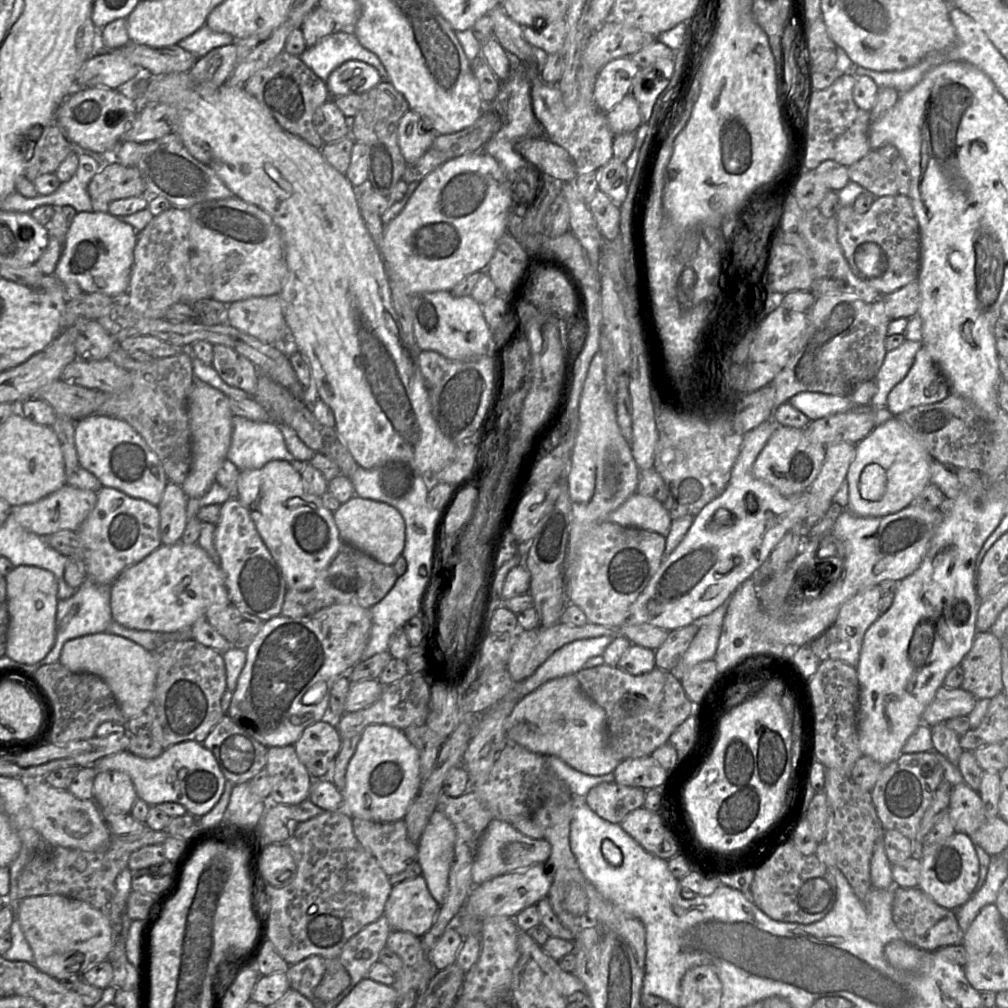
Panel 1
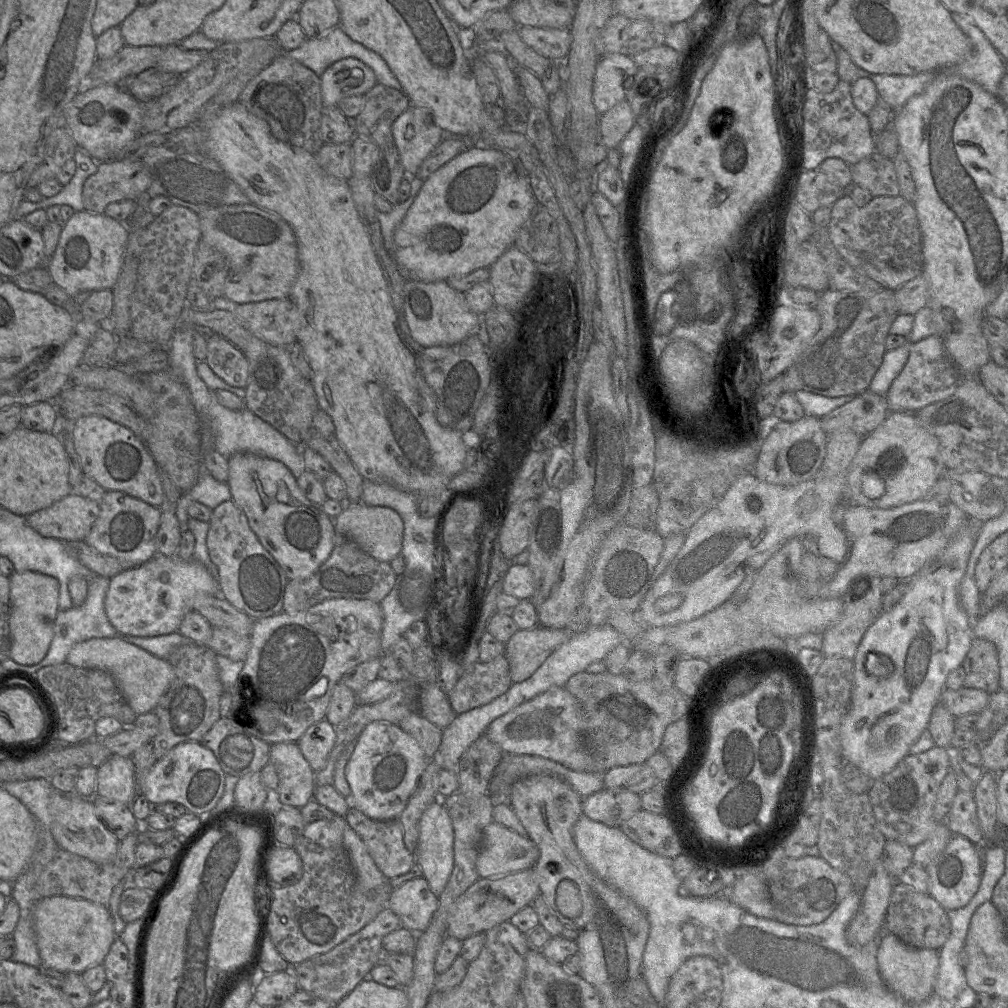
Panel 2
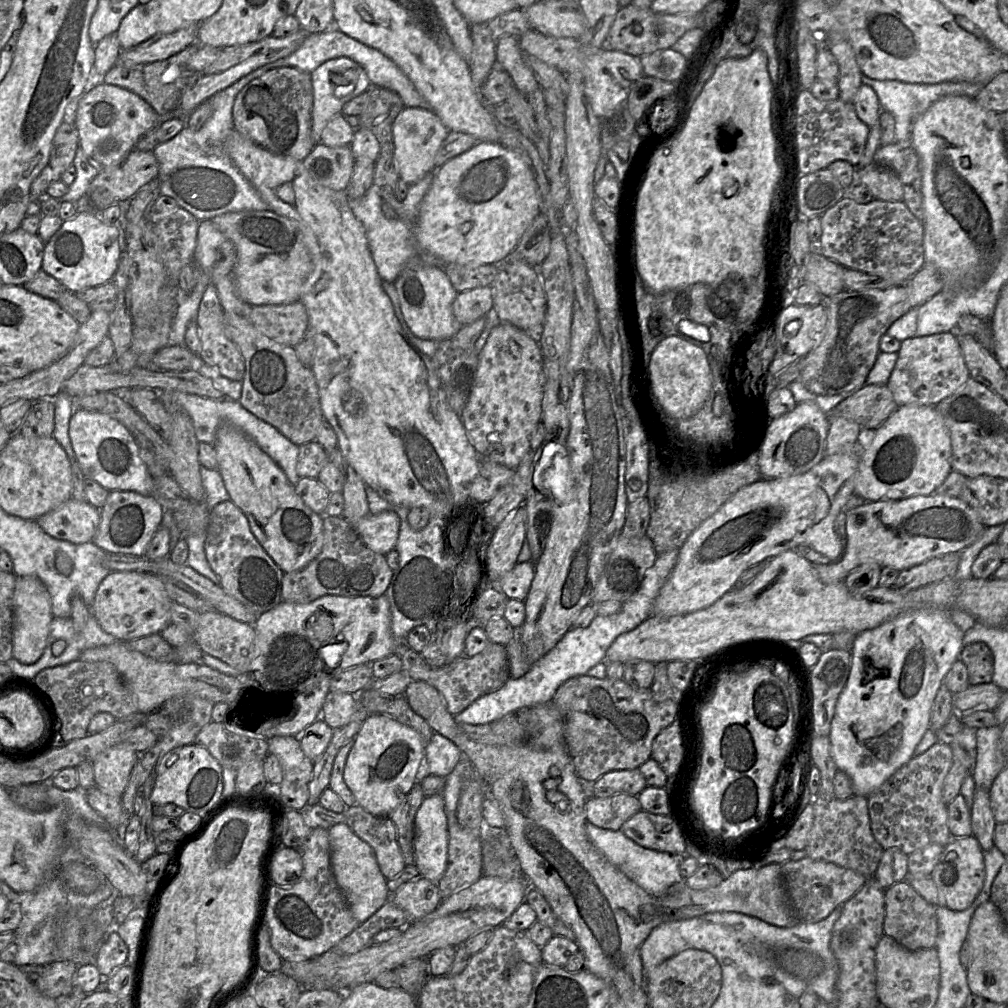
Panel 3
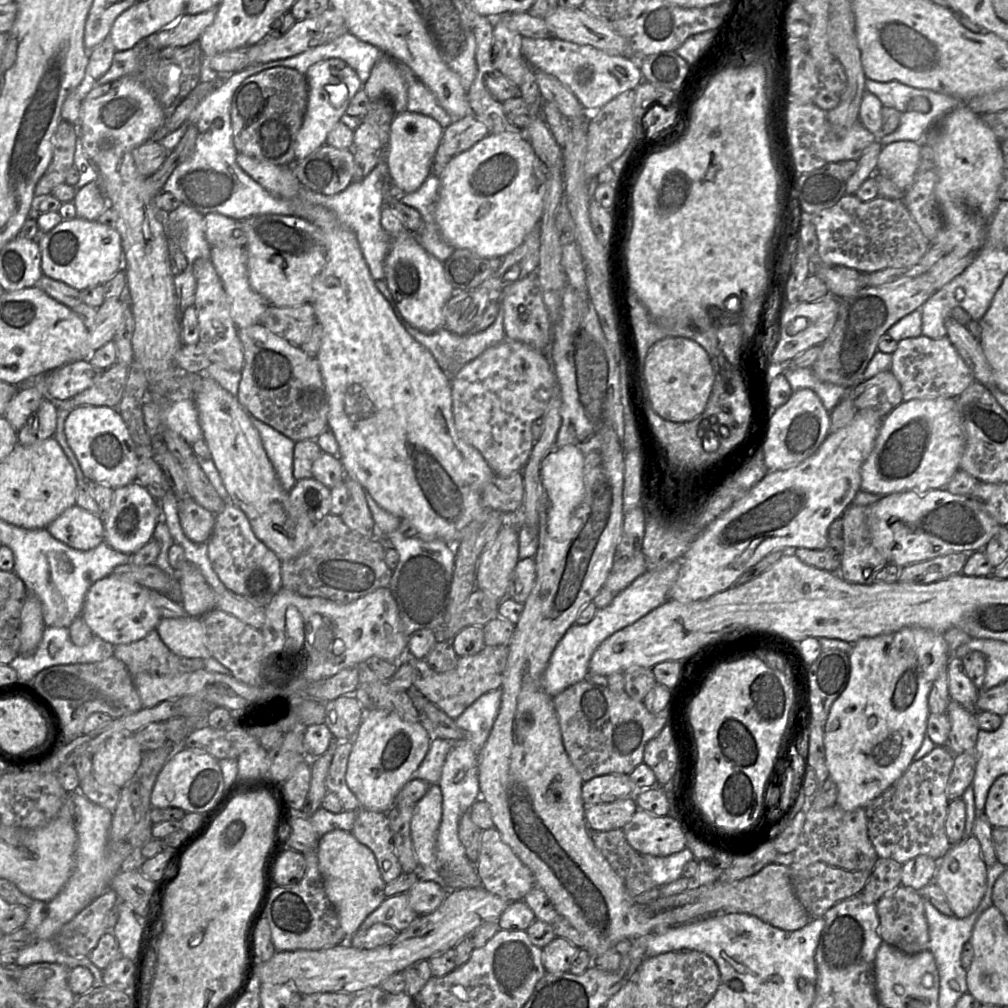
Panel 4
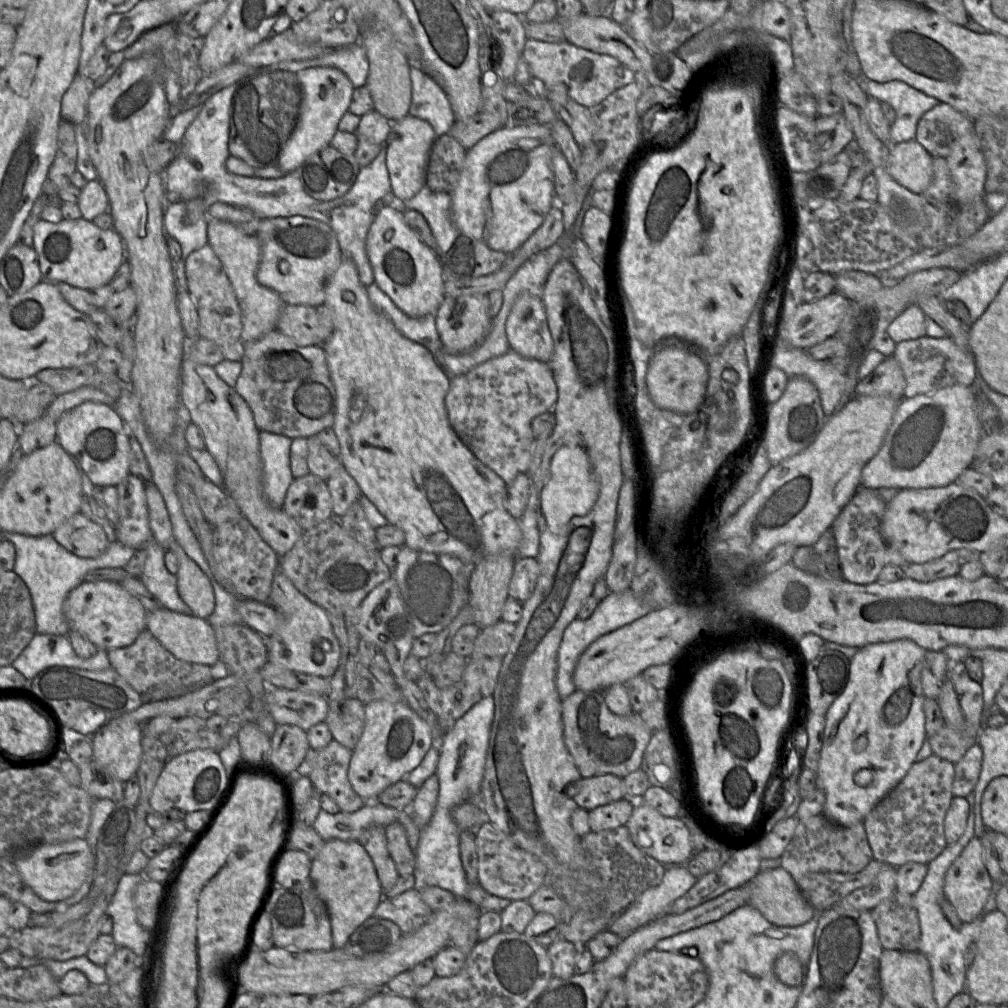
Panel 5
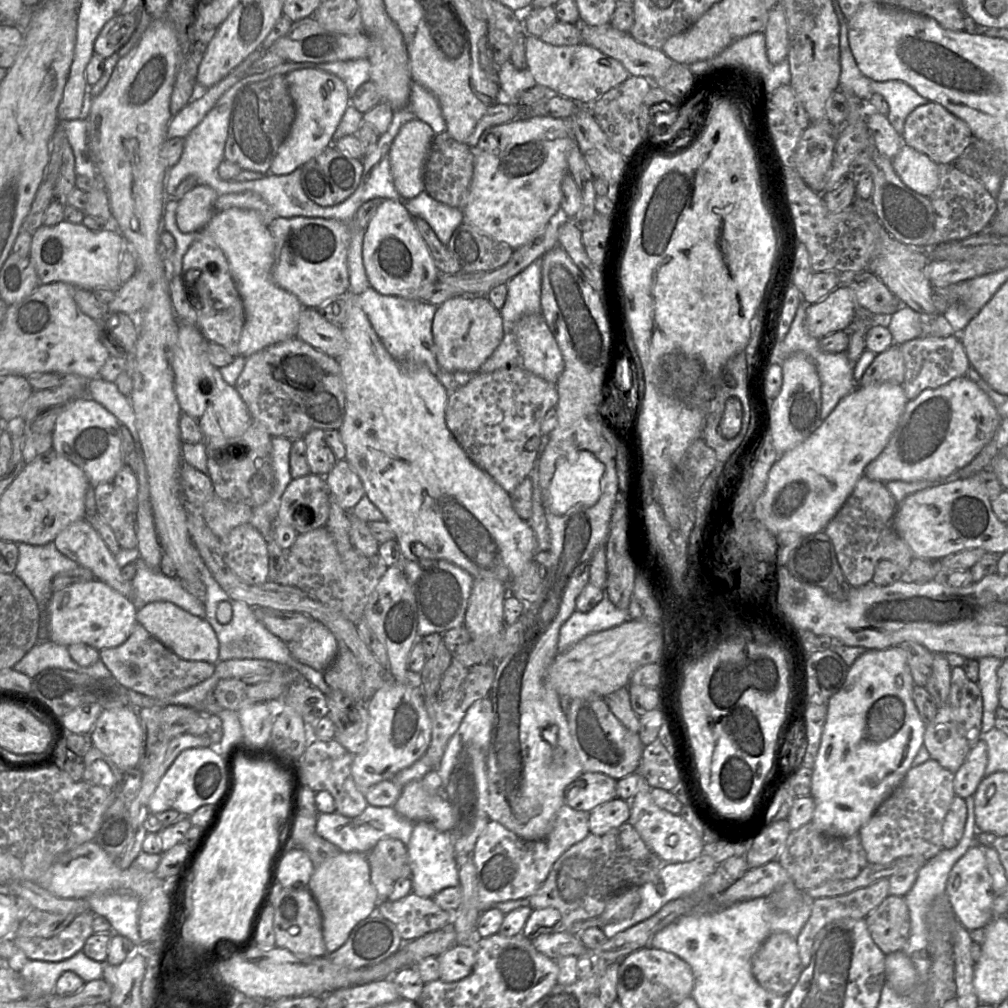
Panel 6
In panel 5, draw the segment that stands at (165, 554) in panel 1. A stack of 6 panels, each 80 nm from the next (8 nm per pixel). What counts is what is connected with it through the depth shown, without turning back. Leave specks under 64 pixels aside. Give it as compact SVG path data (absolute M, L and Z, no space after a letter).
M112 581L82 582L72 589L63 604L70 630L85 635L98 649L128 647L146 629L147 611L141 602Z

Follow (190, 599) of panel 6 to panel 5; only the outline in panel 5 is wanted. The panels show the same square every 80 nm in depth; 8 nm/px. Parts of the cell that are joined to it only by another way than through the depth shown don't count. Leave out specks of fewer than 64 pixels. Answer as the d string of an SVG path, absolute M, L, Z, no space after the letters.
M153 539L142 548L147 551L147 559L139 580L163 608L194 616L178 593L176 575L171 574L165 566L166 550Z

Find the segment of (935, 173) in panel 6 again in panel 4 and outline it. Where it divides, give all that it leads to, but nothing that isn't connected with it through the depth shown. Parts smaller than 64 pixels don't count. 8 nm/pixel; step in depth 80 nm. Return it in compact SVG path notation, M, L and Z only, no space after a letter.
M897 141L882 147L877 172L907 190L914 181L921 161L920 142Z

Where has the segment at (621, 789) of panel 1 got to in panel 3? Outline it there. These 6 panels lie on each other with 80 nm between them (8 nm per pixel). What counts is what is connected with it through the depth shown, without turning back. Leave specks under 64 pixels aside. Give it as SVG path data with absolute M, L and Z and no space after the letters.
M614 794L609 797L589 797L586 802L587 822L609 829L621 830L622 825L641 810L636 795Z

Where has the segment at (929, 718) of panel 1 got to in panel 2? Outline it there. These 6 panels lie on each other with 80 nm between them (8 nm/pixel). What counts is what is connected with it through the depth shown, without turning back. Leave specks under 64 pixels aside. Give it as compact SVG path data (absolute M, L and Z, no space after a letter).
M962 687L958 690L945 688L939 697L943 704L954 717L969 713L979 713L989 702L990 694L987 692L969 687Z

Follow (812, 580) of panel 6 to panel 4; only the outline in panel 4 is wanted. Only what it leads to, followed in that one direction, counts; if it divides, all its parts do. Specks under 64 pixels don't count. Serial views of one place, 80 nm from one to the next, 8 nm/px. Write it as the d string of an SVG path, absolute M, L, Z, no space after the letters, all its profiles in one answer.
M835 519L828 529L828 543L824 549L799 547L794 554L805 564L829 572L838 572L843 552L843 522Z

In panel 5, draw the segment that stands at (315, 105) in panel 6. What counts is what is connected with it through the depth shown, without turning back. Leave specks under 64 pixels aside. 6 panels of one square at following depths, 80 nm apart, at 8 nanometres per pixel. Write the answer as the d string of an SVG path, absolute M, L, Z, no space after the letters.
M306 68L296 72L296 76L302 90L302 101L297 124L277 164L284 173L294 172L309 156L330 144L340 119L349 109L354 91L349 78L337 68Z

